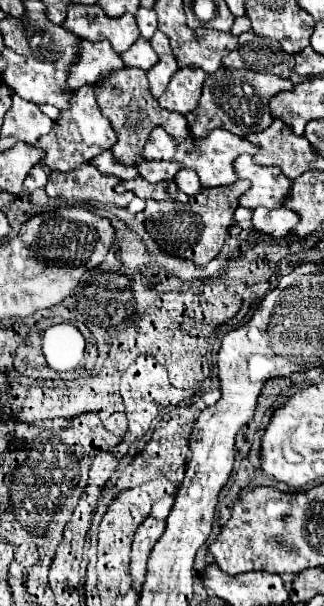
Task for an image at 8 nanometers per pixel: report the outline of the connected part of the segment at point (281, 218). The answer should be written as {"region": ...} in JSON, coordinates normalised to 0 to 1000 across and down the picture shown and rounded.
{"region":[[[880,340],[855,343],[855,347],[787,343],[775,366],[781,366],[787,380],[806,386],[824,386],[843,393],[880,393],[917,373],[923,356]]]}

